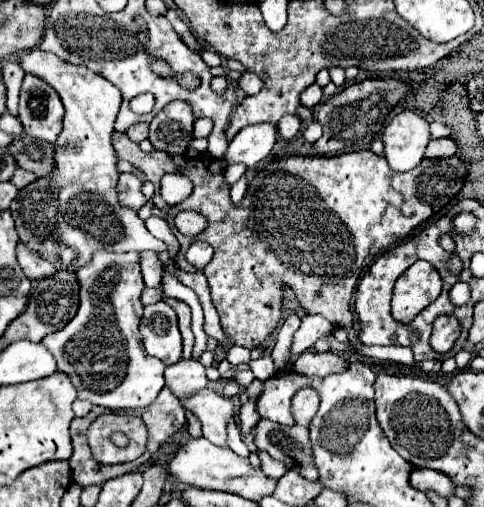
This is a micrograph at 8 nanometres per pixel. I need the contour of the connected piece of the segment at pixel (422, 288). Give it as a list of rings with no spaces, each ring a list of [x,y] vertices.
[[[434,273],[434,279],[412,281],[408,293],[398,293],[398,299],[394,299],[394,319],[400,323],[410,323],[424,307],[438,299],[440,291],[442,279],[438,273]]]

